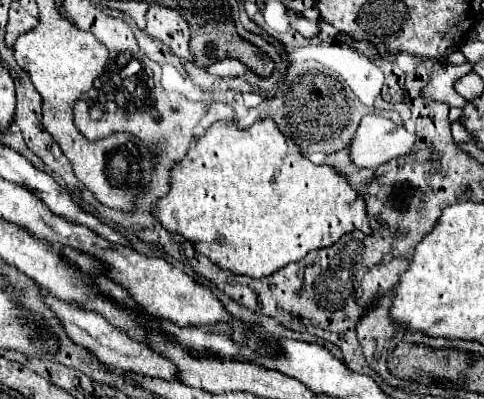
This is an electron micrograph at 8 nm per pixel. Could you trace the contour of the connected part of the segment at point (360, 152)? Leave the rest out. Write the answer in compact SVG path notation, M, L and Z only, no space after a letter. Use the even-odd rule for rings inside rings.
M364 116L352 144L352 162L360 168L376 168L392 158L408 154L416 142L414 130L382 116Z

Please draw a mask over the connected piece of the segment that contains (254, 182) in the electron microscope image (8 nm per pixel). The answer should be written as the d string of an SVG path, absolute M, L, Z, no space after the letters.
M262 118L258 122L254 122L250 128L242 130L238 128L234 122L216 122L212 124L204 136L200 136L196 140L196 144L188 150L186 158L180 160L174 168L172 168L172 176L170 176L170 192L166 198L162 198L158 204L156 204L156 218L162 222L162 226L170 232L178 232L182 234L186 240L190 240L194 244L194 248L204 254L206 258L210 258L214 264L218 264L220 268L224 270L230 270L234 274L244 274L244 276L250 276L250 278L262 278L262 276L270 276L274 272L278 272L280 268L292 264L292 262L300 262L302 258L306 258L308 252L312 250L318 250L318 248L328 248L332 244L336 244L346 232L354 232L354 230L360 230L364 234L372 234L372 228L370 228L370 222L368 222L368 210L366 210L366 202L364 198L350 186L348 178L334 166L328 166L328 164L314 164L310 162L302 152L300 152L300 146L282 136L282 132L278 130L276 122L272 118Z

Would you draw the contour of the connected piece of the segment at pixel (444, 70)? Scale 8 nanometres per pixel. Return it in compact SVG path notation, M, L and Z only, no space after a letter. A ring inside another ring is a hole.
M436 62L432 64L432 72L430 72L430 82L426 86L426 98L444 102L448 106L458 106L464 108L466 100L460 98L454 90L454 80L452 76L448 76L448 64L450 62Z

